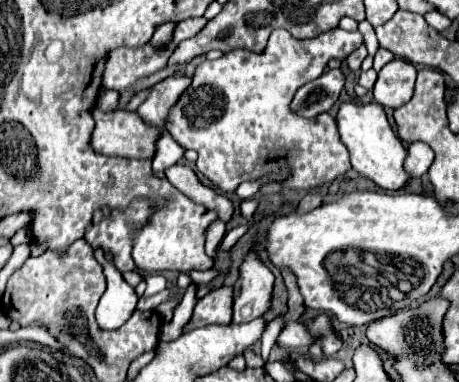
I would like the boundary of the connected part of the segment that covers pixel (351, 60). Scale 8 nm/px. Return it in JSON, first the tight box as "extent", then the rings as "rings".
{"extent":[346,46,366,72],"rings":[[[360,46],[356,52],[352,52],[348,58],[346,58],[346,64],[348,64],[348,68],[352,70],[352,72],[356,72],[356,70],[360,70],[360,64],[362,64],[362,60],[366,58],[366,46]]]}

